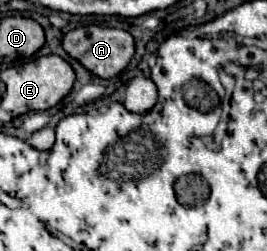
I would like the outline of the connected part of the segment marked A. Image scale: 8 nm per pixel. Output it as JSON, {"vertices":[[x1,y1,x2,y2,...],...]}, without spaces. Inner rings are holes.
{"vertices":[[99,25,79,27,79,29,73,29,73,31,65,33,65,37,63,37,63,49,73,59,77,59,85,69,89,69,93,75,97,75,101,79,111,79,117,73,121,73,127,67,127,63,131,61,133,53,135,53,133,37,127,31,99,27]]}

